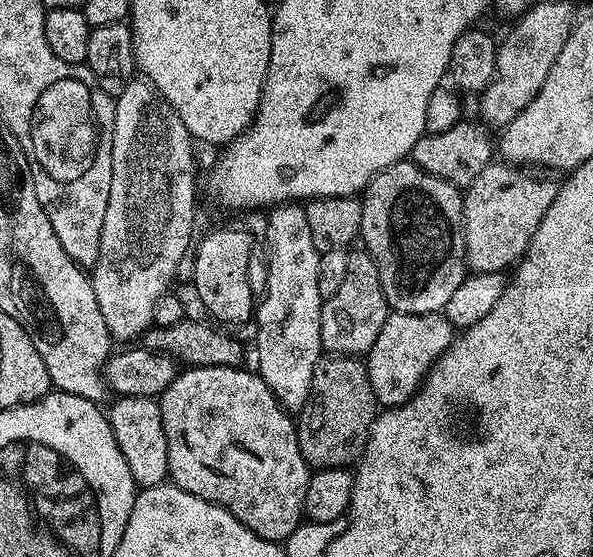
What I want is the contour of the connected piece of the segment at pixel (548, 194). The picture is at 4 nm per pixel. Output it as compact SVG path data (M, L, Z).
M494 160L464 191L461 225L465 228L465 260L470 271L499 274L521 261L557 195L558 183L537 174L517 164Z

